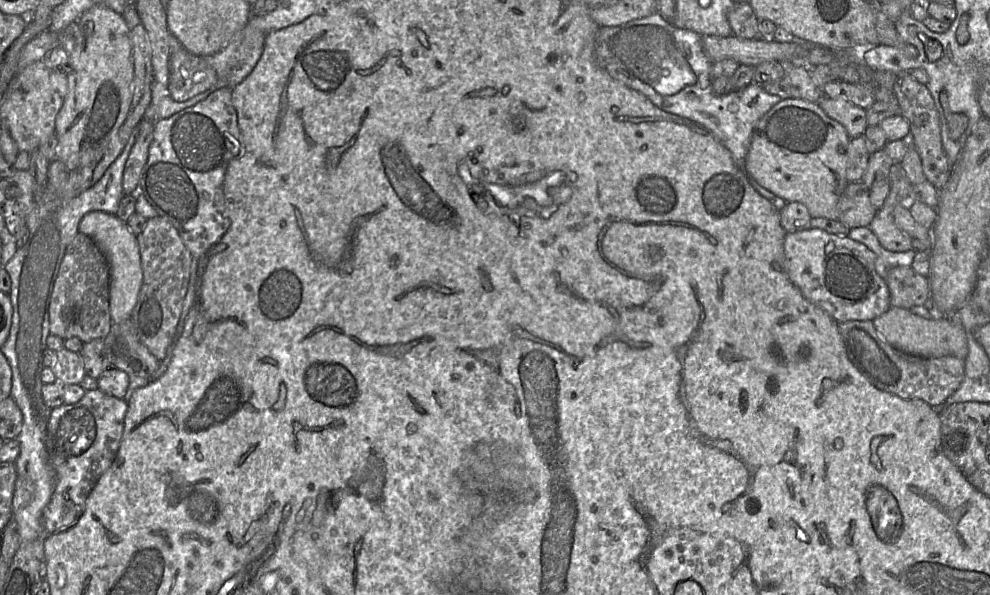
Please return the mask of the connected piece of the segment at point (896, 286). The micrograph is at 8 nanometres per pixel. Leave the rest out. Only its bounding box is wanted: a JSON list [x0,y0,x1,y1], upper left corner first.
[885,266,932,309]

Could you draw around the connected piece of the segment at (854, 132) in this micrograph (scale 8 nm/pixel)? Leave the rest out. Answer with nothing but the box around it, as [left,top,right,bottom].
[817,96,867,137]

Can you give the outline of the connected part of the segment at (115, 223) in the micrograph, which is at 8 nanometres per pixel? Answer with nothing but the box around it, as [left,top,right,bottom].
[78,211,143,323]

